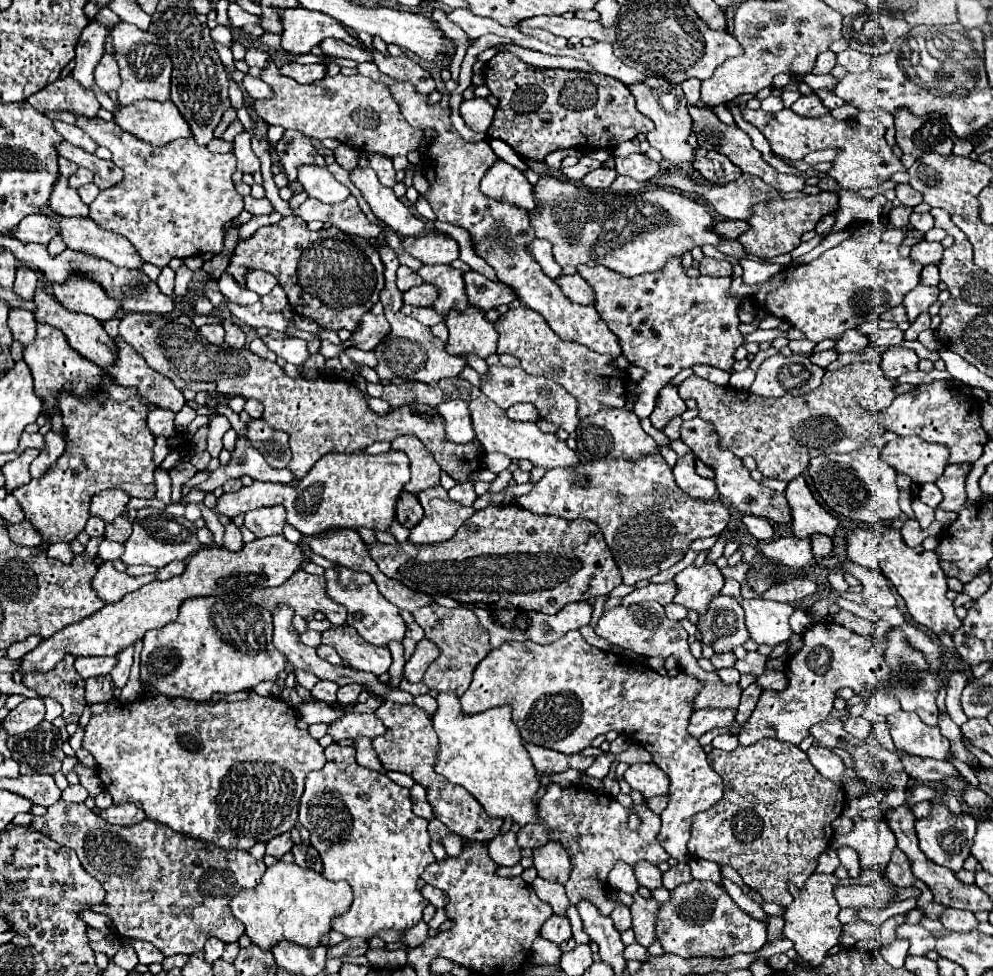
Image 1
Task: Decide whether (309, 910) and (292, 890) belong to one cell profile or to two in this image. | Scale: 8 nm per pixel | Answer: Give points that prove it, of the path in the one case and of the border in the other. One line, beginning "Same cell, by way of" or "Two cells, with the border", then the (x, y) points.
Same cell, by way of (301, 898)

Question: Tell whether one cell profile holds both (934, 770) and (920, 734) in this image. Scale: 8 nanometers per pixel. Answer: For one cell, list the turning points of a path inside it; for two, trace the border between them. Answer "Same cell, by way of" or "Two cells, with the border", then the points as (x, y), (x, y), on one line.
Two cells, with the border (901, 755), (920, 757), (922, 758), (922, 760), (951, 759)

